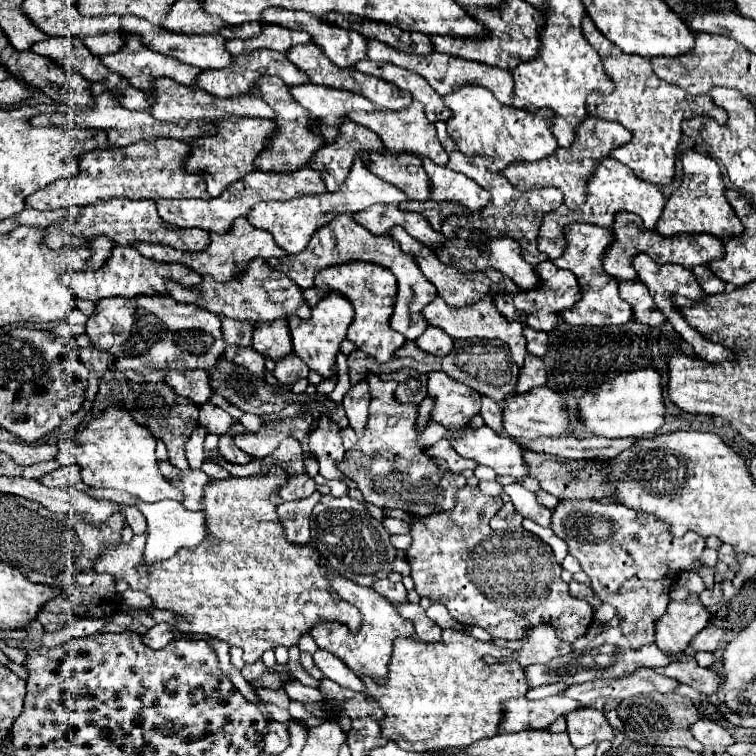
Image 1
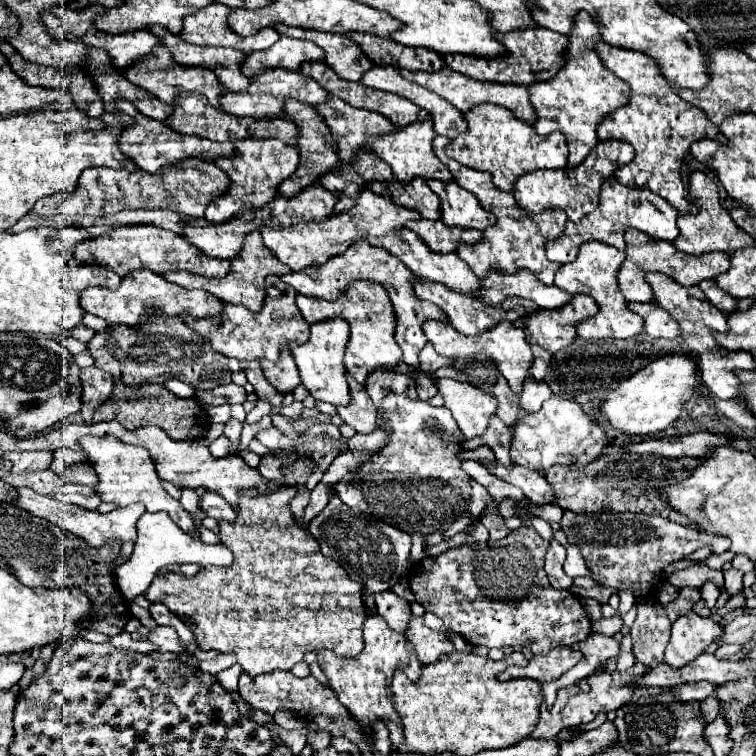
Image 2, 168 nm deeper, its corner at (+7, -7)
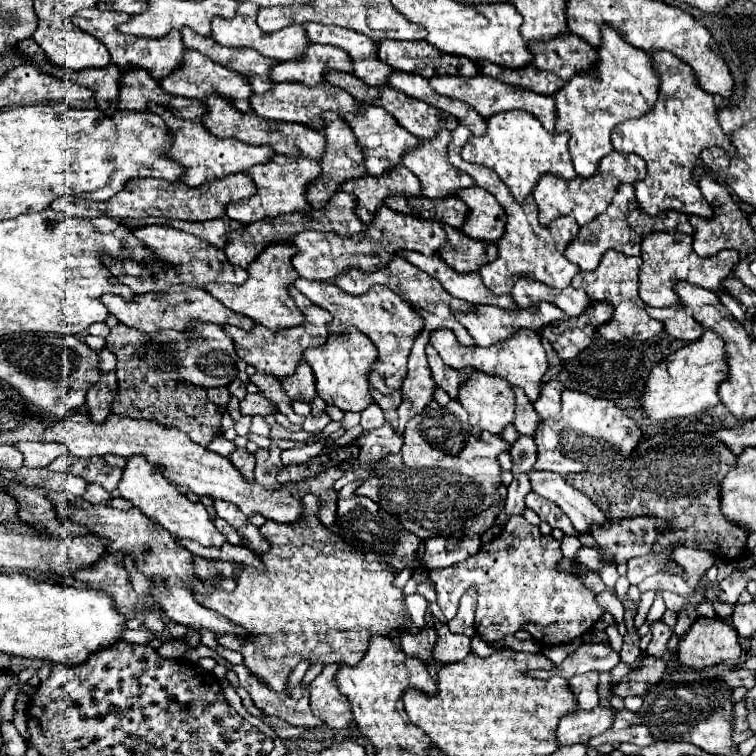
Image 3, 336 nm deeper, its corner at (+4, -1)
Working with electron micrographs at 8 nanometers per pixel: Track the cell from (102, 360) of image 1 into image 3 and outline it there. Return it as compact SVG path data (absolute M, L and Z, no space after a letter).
M113 372L101 374L101 380L87 392L87 410L95 424L103 424L113 412L111 404L117 394L117 376Z

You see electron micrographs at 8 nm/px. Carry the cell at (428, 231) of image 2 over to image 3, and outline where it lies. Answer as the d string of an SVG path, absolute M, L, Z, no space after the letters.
M445 226L447 238L451 242L451 248L443 248L441 250L441 258L455 270L461 274L469 274L469 272L477 272L483 264L495 260L497 256L497 246L489 244L489 242L479 242L479 240L471 240L469 236L463 234L463 252L459 252L455 248L457 240L461 238L461 232Z

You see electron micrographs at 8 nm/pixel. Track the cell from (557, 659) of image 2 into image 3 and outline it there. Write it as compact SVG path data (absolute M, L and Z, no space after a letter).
M605 642L605 644L581 644L573 654L569 654L563 660L563 664L559 664L555 668L555 674L571 680L575 674L583 674L583 672L591 672L591 670L609 672L619 662L621 662L621 658L609 646L609 642Z

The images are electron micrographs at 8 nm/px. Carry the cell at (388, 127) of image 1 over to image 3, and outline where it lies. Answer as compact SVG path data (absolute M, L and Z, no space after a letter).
M441 130L433 140L421 142L415 152L405 154L403 164L421 180L423 184L423 196L435 200L435 198L447 198L455 196L457 190L475 186L475 180L453 168L447 160L447 144L451 142L451 132Z

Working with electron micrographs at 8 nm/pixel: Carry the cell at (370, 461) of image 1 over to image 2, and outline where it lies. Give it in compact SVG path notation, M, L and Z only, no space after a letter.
M388 392L382 398L376 418L378 428L390 434L386 446L370 456L368 462L360 464L354 476L346 476L334 484L336 494L342 498L346 506L356 506L366 514L376 514L376 518L384 518L384 522L396 526L404 532L420 532L424 536L446 530L456 518L460 518L470 504L470 478L462 472L460 460L456 454L462 450L460 446L460 428L452 418L448 408L434 408L422 400L408 400L404 394L396 396Z

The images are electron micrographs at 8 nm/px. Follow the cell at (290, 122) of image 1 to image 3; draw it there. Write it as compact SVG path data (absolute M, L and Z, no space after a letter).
M325 112L325 138L327 138L327 148L325 154L321 158L321 176L309 184L307 188L307 200L313 208L321 208L329 202L329 198L341 190L343 180L351 180L351 178L359 178L359 176L367 176L367 170L363 168L363 150L357 144L357 138L353 134L353 130L347 126L347 122L343 118L339 118L339 114L335 112Z

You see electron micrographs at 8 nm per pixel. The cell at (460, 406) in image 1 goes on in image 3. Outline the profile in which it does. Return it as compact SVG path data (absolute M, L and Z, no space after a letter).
M473 372L463 386L459 388L459 402L469 412L469 420L475 436L479 437L483 430L491 434L503 434L503 430L513 424L515 416L515 394L507 380L497 376L487 376L483 372Z

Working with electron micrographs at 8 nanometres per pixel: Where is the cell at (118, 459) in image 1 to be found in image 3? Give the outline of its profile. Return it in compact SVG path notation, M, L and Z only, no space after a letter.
M133 456L127 460L127 466L123 468L123 478L119 482L119 492L123 498L131 500L145 516L149 516L155 524L159 524L163 530L171 532L179 540L189 538L203 546L215 548L225 542L225 538L217 532L215 524L211 522L205 506L201 502L191 502L169 480L165 480L161 472L153 472L153 466L143 456Z

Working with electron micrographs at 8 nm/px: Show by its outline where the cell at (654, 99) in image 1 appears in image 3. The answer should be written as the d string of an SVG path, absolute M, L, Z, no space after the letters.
M663 50L653 54L653 62L661 76L661 88L655 108L639 120L627 120L617 126L611 134L613 148L623 154L633 152L647 162L647 178L635 184L639 208L647 212L647 216L659 216L659 212L675 210L683 214L711 218L713 208L697 188L693 180L693 168L705 148L719 146L729 152L733 144L729 136L723 134L717 122L713 96L699 88L693 68L689 64L683 64L671 52Z

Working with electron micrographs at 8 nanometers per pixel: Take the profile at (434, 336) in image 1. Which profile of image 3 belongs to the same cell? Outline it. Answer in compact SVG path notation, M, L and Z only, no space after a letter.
M427 344L427 362L429 362L429 370L433 374L433 380L439 388L443 388L451 398L457 400L459 394L459 386L463 384L463 380L467 380L467 370L459 372L453 368L447 368L447 364L443 364L441 356L435 352L435 348L431 344Z

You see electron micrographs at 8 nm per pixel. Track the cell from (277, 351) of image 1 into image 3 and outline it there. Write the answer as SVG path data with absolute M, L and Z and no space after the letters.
M303 360L297 366L297 372L293 376L281 378L281 386L285 390L285 394L291 400L301 400L301 402L313 402L315 398L315 376L311 372L311 366Z

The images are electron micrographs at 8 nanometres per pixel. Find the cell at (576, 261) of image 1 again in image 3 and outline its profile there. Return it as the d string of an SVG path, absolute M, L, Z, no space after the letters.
M615 250L605 252L605 256L601 258L599 266L595 272L579 272L573 278L573 288L581 288L589 294L591 300L599 300L599 302L609 302L615 308L613 320L605 326L599 326L599 334L607 340L649 340L655 338L657 334L663 332L663 324L659 320L649 318L649 314L645 312L645 304L639 300L639 268L641 268L643 260L641 258L633 258L633 256L623 256Z

